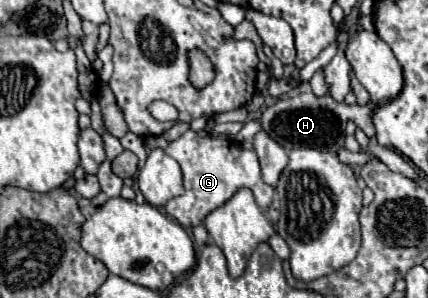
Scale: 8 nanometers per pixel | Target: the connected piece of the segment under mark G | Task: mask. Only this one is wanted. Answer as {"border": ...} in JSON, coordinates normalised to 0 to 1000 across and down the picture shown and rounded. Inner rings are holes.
{"border":[[[444,430],[421,463],[411,463],[407,477],[393,483],[388,517],[402,523],[421,550],[425,591],[430,591],[430,651],[402,664],[388,685],[388,711],[425,758],[472,752],[472,738],[481,732],[486,711],[519,691],[565,624],[575,624],[593,644],[593,664],[612,705],[621,705],[636,678],[640,631],[612,604],[612,570],[607,570],[598,510],[565,497],[547,470],[505,463],[486,443],[463,450]]]}

